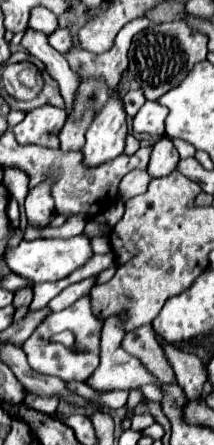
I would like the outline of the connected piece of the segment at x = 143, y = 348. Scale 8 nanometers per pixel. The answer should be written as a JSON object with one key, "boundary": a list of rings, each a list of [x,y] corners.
{"boundary":[[[140,326],[136,330],[130,330],[124,334],[122,338],[122,348],[140,358],[144,362],[144,366],[148,370],[152,370],[152,374],[156,374],[158,382],[166,382],[166,384],[172,384],[176,382],[174,378],[174,370],[170,366],[170,362],[166,360],[158,340],[156,340],[156,334],[152,330],[152,326]]]}

